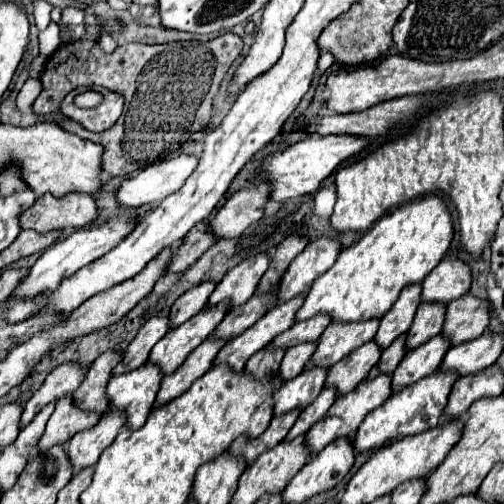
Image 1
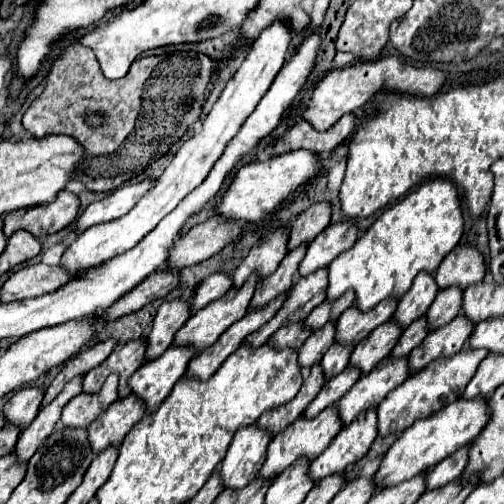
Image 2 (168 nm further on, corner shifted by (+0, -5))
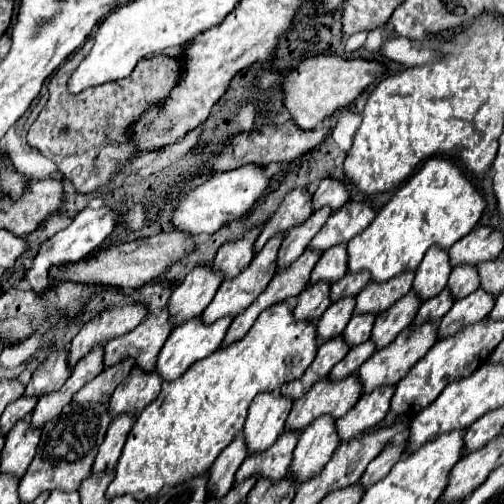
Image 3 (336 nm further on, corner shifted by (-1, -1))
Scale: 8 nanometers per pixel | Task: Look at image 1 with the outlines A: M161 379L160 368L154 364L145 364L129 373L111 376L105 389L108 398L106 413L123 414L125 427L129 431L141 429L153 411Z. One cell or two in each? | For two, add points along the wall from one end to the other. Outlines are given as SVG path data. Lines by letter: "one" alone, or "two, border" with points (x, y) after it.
A: one

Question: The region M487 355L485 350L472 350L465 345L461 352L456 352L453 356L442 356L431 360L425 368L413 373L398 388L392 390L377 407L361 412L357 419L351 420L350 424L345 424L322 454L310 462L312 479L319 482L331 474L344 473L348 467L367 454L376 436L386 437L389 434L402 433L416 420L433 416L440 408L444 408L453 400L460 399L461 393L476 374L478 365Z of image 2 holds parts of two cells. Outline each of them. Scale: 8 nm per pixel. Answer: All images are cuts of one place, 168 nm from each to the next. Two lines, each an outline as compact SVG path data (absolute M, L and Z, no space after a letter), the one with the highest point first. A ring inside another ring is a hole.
M465 345L461 352L431 360L425 368L410 375L405 382L379 402L377 406L378 434L386 437L389 434L402 433L416 420L433 416L440 408L444 408L453 400L460 399L461 393L476 374L478 365L487 355L485 350L472 350Z
M377 407L361 412L340 429L322 454L311 461L310 476L315 482L335 473L344 473L369 451L378 434Z

